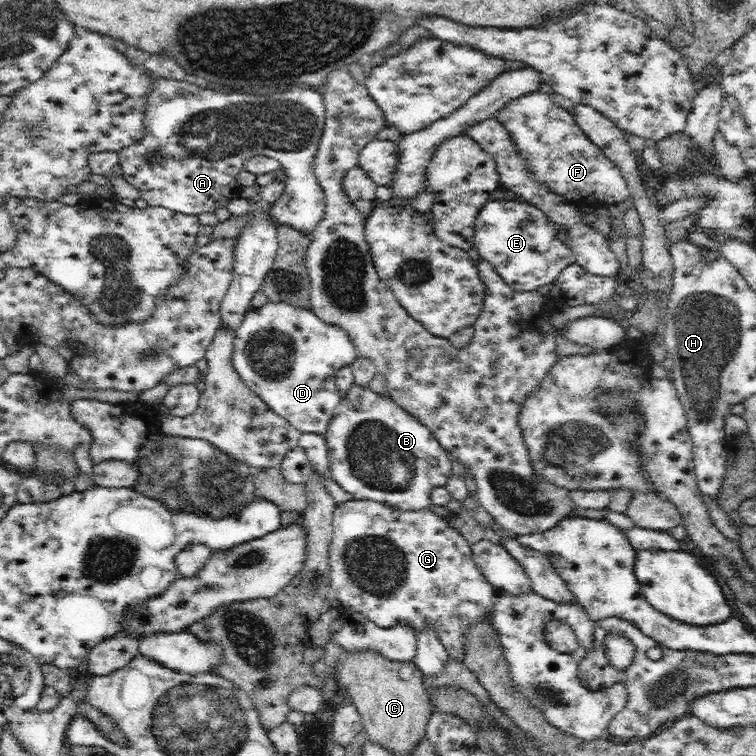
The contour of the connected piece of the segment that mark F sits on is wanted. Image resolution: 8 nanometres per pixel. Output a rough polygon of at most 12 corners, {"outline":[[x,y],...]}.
{"outline":[[536,91],[495,117],[530,174],[594,212],[631,199],[571,111]]}

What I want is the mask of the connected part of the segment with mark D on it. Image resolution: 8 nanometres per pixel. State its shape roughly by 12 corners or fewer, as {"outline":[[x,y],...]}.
{"outline":[[286,302],[251,308],[233,367],[301,434],[325,435],[357,347]]}

